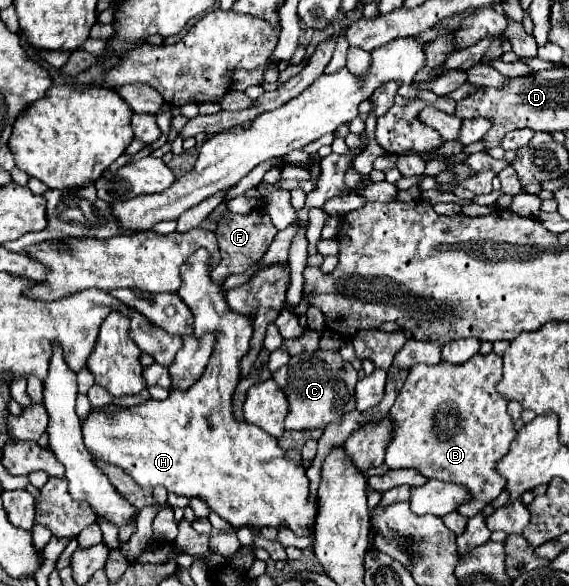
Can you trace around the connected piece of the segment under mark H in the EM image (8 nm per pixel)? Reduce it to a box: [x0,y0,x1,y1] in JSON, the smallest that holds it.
[82,252,318,536]

